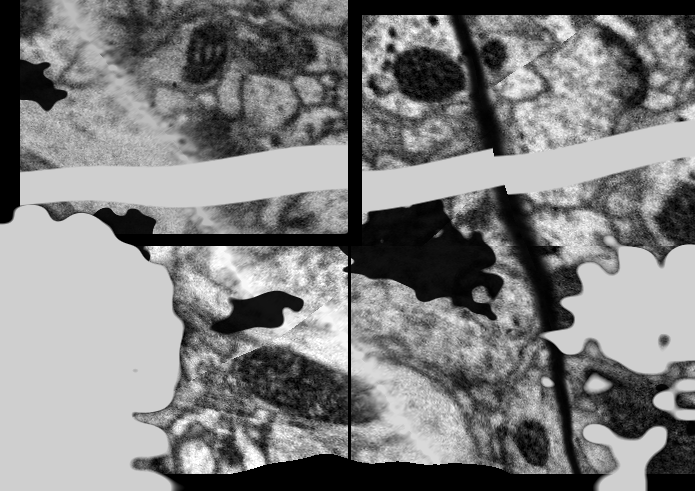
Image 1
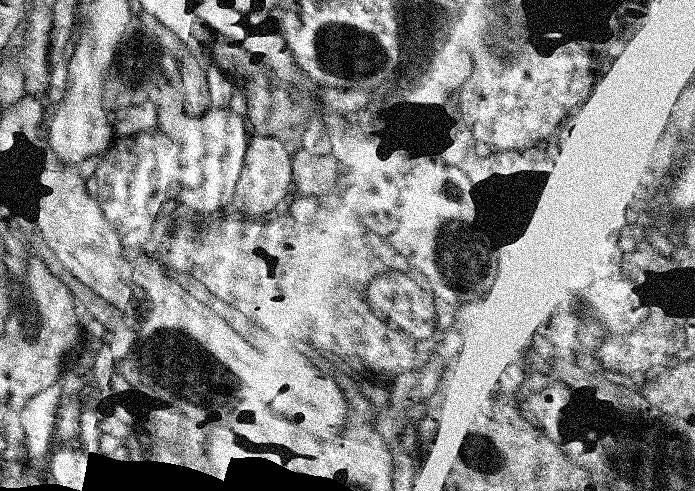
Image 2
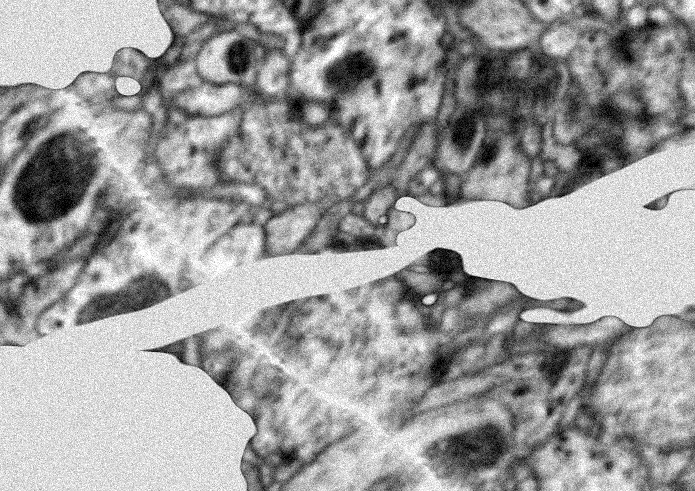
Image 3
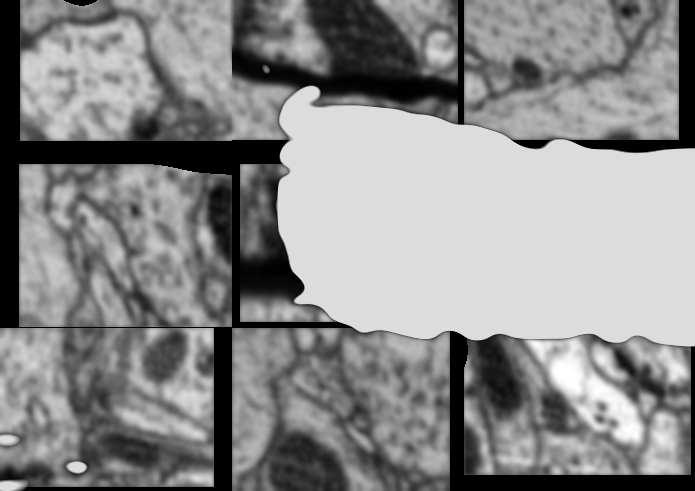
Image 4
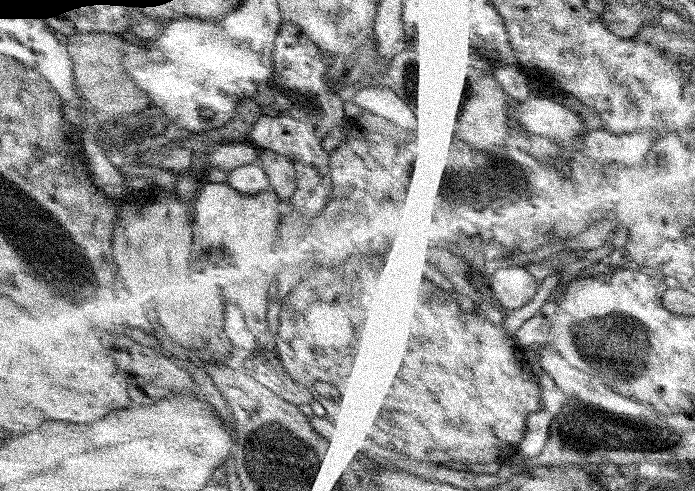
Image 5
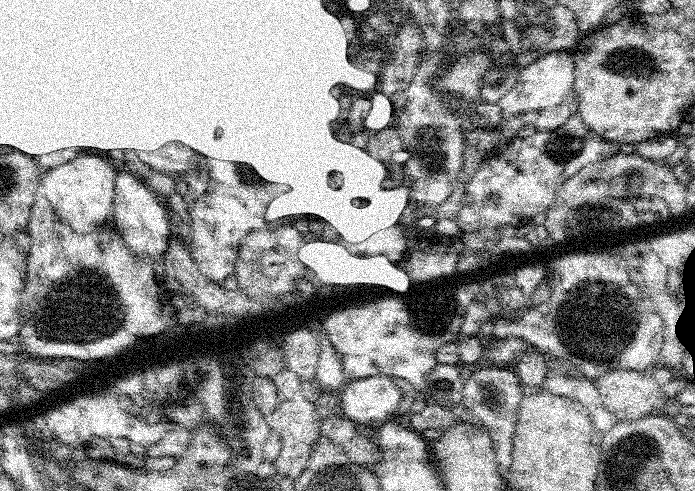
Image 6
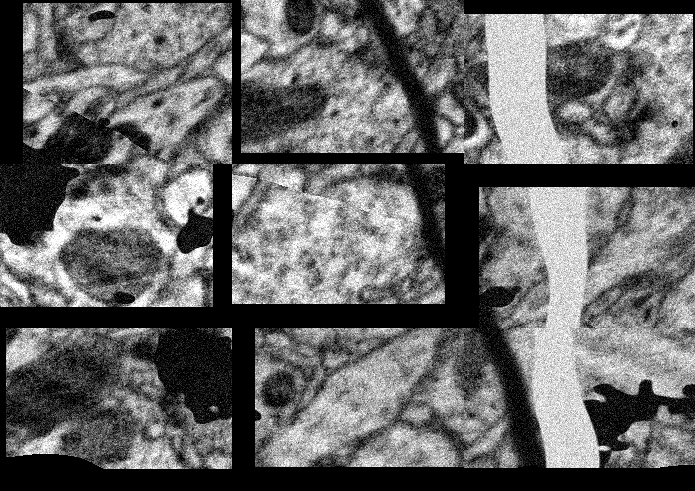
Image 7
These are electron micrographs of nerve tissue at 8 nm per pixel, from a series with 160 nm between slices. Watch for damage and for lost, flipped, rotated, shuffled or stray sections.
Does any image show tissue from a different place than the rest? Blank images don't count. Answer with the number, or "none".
6

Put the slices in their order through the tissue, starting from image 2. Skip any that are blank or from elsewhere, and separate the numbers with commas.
2, 1, 3, 7, 5, 4

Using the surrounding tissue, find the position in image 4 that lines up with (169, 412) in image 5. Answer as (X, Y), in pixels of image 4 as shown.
(651, 74)

